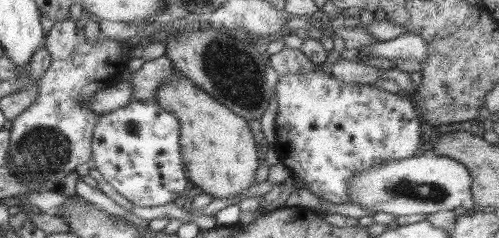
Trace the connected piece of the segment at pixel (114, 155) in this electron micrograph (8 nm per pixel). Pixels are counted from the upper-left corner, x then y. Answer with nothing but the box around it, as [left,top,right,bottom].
[91,98,188,207]

